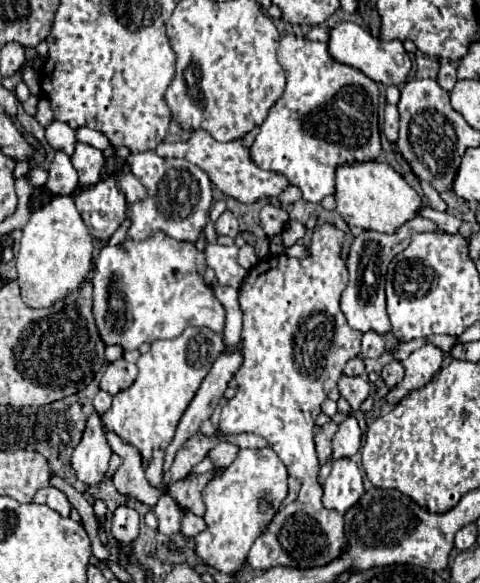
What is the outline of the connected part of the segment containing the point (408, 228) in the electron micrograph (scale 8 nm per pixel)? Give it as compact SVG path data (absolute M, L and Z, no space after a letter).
M416 217L408 223L404 223L404 227L400 227L400 231L396 231L396 235L364 231L352 241L350 251L348 251L348 259L346 259L350 281L348 281L348 287L344 289L342 299L340 299L340 309L346 315L346 321L352 329L358 329L362 333L376 331L380 335L390 331L390 321L388 321L388 313L386 313L386 297L384 297L384 279L386 279L388 263L408 247L414 233L428 233L428 231L436 233L440 229L434 221L424 219L424 217Z

